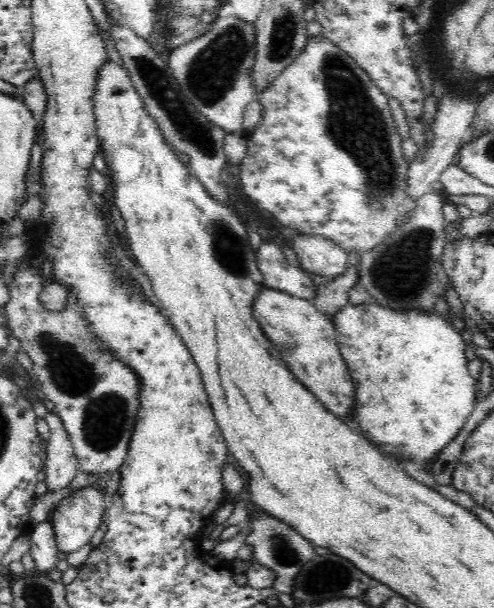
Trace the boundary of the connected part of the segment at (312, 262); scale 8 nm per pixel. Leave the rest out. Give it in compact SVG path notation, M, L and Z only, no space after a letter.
M300 234L294 238L291 248L296 252L299 267L316 277L335 279L349 265L348 252L324 237Z

